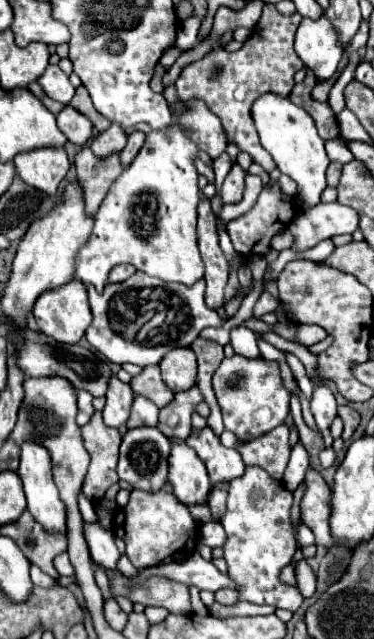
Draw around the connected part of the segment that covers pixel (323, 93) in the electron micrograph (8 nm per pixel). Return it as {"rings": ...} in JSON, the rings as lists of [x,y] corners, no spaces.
{"rings":[[[338,72],[334,74],[334,78],[330,78],[328,82],[322,82],[322,84],[316,84],[314,90],[312,90],[312,100],[318,100],[318,102],[328,102],[328,92],[332,88],[332,84],[336,82],[338,78]]]}

